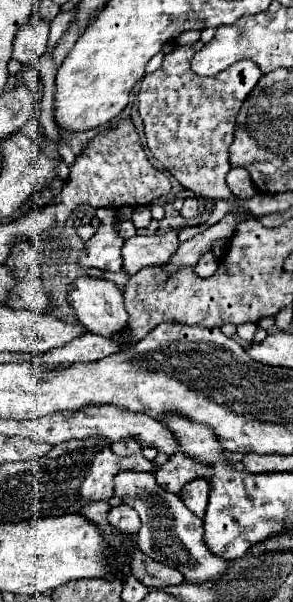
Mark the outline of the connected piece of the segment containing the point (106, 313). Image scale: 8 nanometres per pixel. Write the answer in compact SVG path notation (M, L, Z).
M77 277L69 289L67 289L67 301L69 307L75 311L77 319L87 325L91 333L97 335L107 335L107 333L119 333L123 325L127 323L127 313L123 307L123 293L119 287L107 279L97 279L97 277Z

